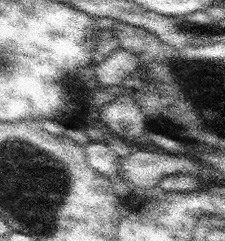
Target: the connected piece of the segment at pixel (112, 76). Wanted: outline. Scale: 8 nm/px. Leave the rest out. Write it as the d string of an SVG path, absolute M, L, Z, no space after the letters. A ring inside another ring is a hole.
M117 49L94 68L99 88L121 86L123 80L139 68L139 59L129 51Z

